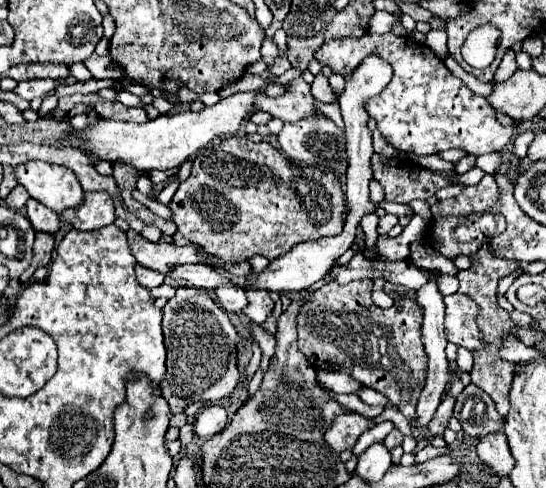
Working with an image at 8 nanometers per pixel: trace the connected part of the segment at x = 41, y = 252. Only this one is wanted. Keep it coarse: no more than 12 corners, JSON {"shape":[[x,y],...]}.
{"shape":[[37,232],[33,246],[33,262],[21,276],[29,280],[39,266],[51,262],[53,236]]}

